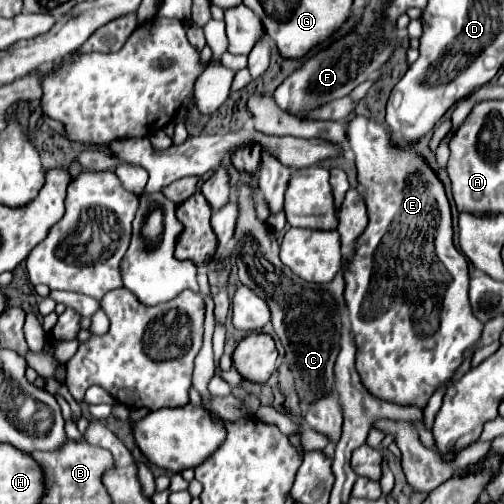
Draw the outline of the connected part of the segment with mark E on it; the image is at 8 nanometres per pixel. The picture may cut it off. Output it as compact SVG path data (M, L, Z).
M356 116L352 122L348 122L346 130L348 130L348 144L350 144L352 152L356 154L358 182L366 188L364 202L368 206L368 226L358 236L358 242L354 242L354 256L342 266L342 274L344 274L344 282L346 282L344 298L346 298L346 308L348 308L350 326L352 326L354 344L356 344L356 372L358 372L362 384L366 386L366 390L372 396L376 396L378 400L388 400L388 402L394 402L394 404L400 404L400 406L426 408L430 396L440 386L446 386L454 378L454 372L462 364L464 350L474 346L480 340L480 334L482 334L482 322L478 322L478 318L474 318L470 302L468 302L468 282L470 282L470 278L468 278L468 260L464 258L464 254L460 254L456 250L454 240L452 240L452 234L454 234L452 232L452 214L450 214L450 202L448 202L444 184L440 182L438 174L428 166L424 156L416 154L414 148L394 150L394 146L390 146L388 130L382 124L378 124L370 118Z

